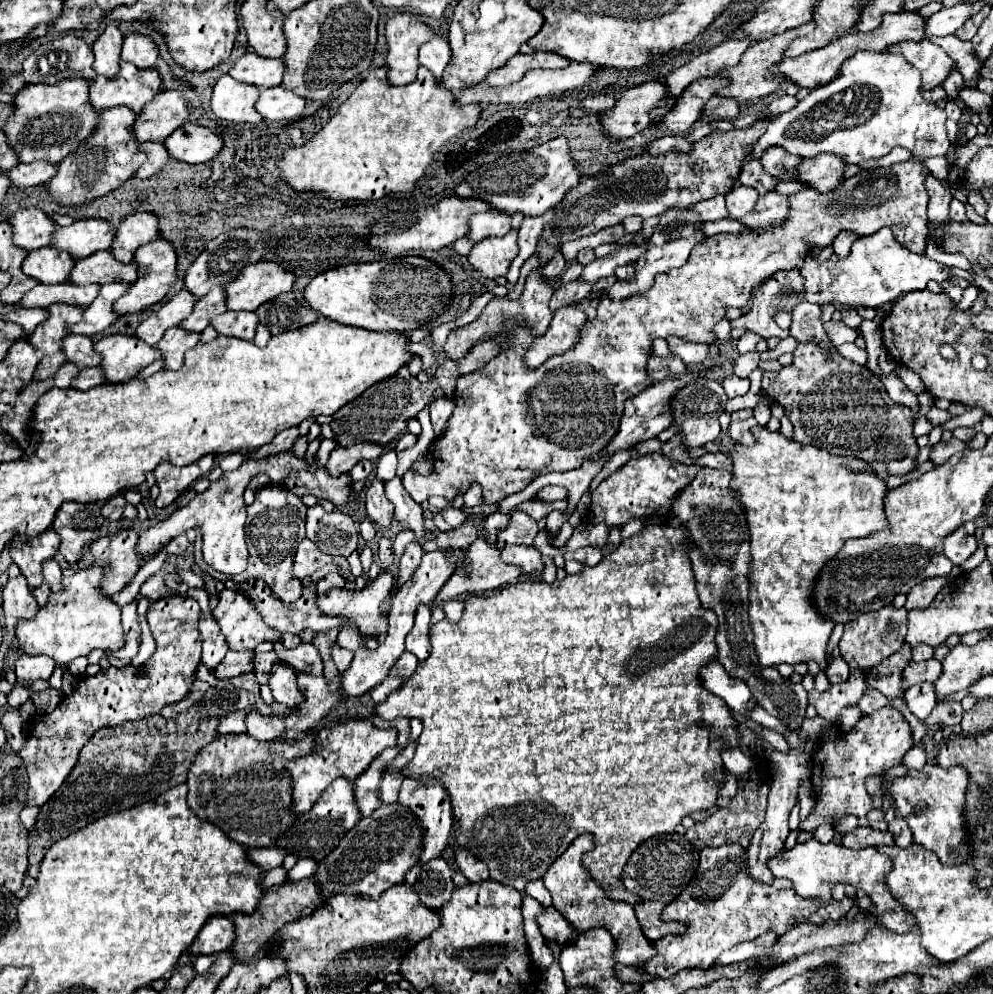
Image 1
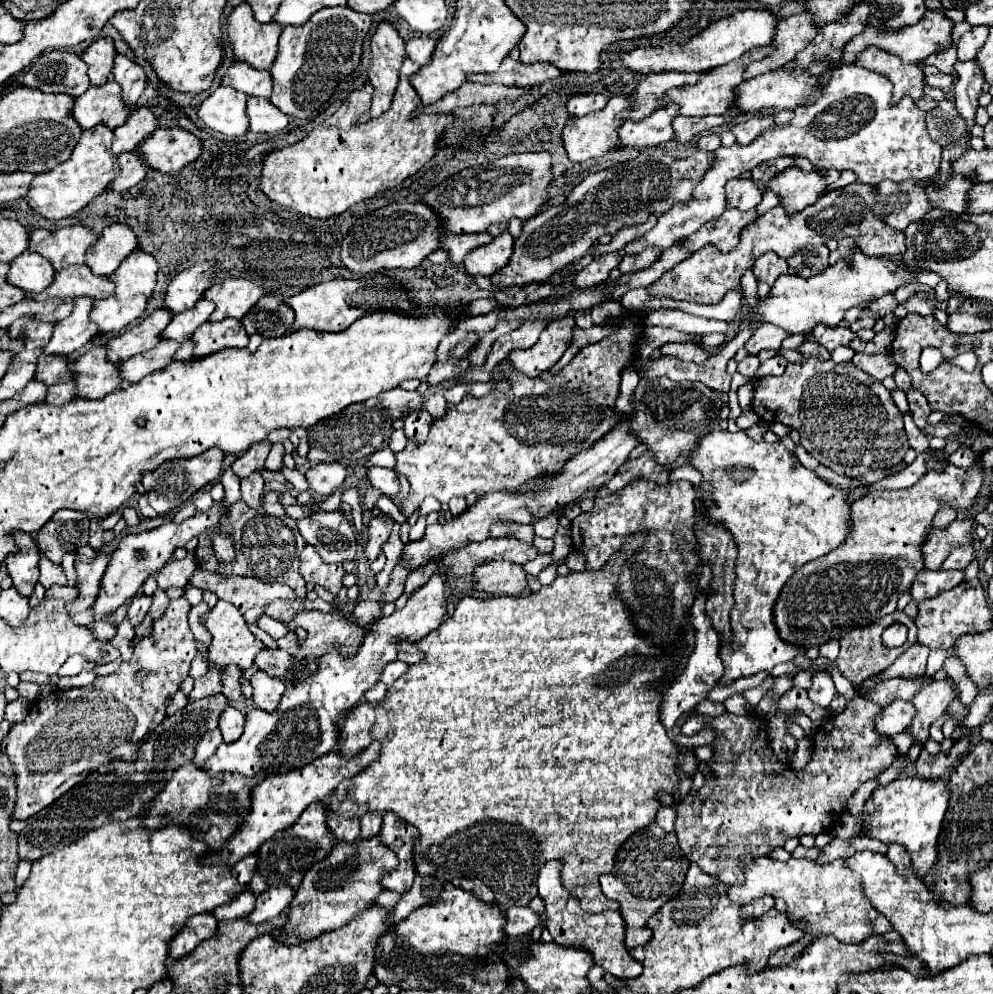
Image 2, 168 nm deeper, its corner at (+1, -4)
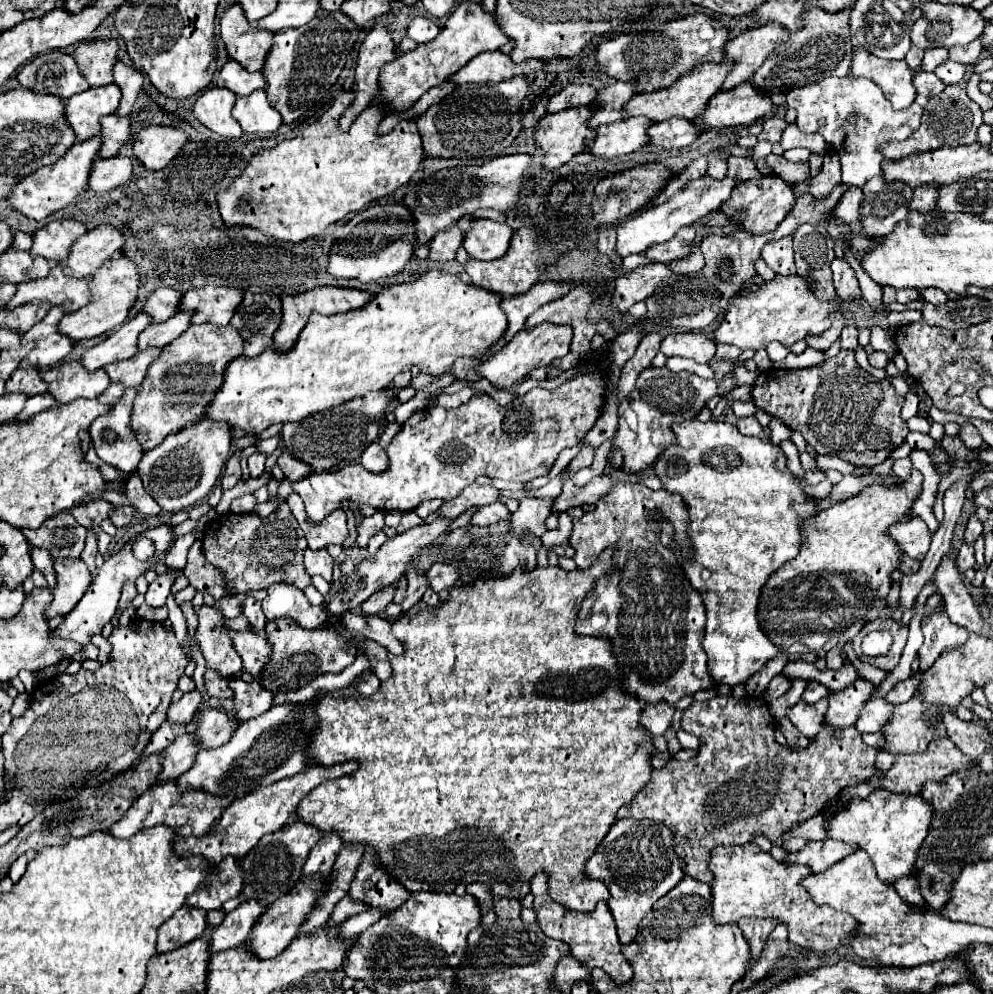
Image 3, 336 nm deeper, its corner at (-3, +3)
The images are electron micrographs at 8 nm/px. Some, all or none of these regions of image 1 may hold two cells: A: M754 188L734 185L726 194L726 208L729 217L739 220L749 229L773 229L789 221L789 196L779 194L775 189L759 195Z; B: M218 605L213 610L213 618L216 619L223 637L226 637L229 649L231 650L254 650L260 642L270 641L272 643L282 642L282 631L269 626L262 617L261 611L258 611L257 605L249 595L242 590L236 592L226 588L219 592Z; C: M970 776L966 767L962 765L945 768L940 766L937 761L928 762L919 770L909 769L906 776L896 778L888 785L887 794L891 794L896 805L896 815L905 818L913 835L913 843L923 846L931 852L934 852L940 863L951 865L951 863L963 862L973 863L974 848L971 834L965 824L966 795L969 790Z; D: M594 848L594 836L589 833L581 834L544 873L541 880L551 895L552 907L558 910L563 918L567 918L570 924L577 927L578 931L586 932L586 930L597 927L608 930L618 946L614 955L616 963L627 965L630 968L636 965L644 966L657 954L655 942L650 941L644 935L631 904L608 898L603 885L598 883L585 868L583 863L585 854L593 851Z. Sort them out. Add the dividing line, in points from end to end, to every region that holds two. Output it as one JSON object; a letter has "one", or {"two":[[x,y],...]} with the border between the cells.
{"A":{"two":[[759,195],[753,210],[738,219]]},"B":"one","C":"one","D":"one"}

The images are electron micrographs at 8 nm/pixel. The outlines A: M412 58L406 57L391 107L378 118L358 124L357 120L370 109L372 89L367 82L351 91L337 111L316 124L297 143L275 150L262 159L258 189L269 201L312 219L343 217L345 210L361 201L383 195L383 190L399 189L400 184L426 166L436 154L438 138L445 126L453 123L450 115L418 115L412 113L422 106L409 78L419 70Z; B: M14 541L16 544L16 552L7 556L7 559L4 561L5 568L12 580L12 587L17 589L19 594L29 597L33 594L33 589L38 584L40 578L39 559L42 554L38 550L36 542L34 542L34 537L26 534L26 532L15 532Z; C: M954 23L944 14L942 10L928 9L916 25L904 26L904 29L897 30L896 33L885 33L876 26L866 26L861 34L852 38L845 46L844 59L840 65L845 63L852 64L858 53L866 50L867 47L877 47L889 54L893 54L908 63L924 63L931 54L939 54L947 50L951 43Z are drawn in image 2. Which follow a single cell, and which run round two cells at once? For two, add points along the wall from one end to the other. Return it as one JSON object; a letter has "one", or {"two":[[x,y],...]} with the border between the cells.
{"A":"one","B":"one","C":"one"}

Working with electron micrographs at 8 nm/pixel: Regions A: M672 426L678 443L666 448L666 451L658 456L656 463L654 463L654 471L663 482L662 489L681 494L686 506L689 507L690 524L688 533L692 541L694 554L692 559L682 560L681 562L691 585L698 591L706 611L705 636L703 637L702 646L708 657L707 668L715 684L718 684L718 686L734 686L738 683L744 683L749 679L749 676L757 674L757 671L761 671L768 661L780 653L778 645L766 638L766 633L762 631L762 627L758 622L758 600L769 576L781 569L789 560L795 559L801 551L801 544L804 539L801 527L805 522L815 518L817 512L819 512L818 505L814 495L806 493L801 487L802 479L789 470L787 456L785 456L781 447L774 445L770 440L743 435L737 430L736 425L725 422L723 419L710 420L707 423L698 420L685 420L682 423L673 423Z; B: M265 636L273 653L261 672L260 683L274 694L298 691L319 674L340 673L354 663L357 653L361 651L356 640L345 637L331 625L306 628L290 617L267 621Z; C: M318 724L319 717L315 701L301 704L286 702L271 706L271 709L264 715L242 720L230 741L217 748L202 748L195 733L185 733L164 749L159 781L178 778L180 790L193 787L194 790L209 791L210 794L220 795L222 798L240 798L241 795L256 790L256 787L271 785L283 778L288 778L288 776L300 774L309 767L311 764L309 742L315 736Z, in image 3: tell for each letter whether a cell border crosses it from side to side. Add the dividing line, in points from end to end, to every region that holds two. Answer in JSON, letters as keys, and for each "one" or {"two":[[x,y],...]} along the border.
{"A":"one","B":"one","C":{"two":[[202,748],[196,753],[193,764],[177,777]]}}

